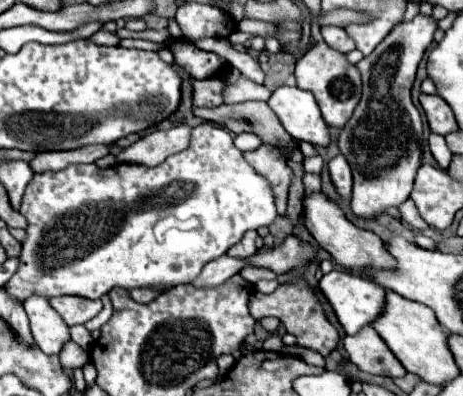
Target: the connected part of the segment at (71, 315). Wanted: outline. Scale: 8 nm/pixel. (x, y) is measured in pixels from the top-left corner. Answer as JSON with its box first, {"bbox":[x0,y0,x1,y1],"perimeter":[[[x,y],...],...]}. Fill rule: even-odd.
{"bbox":[49,297,101,325],"perimeter":[[[51,297],[49,299],[51,307],[61,315],[67,325],[77,325],[77,323],[87,323],[101,311],[101,301],[85,301],[85,297]]]}

